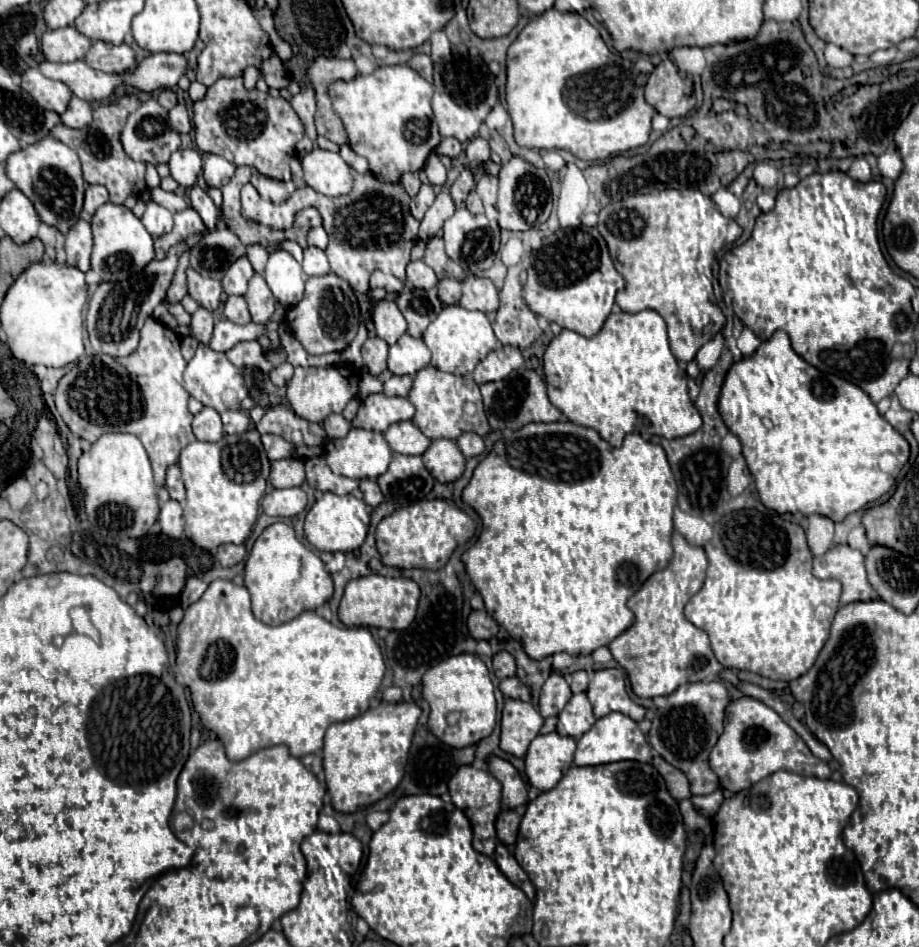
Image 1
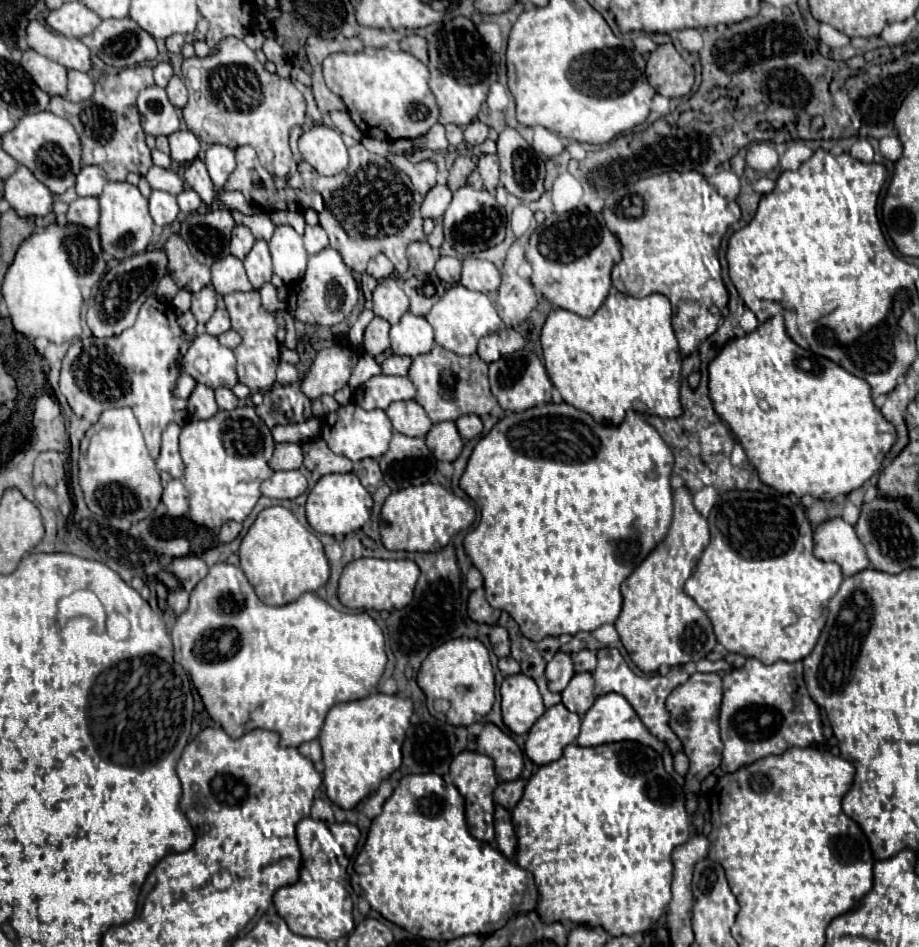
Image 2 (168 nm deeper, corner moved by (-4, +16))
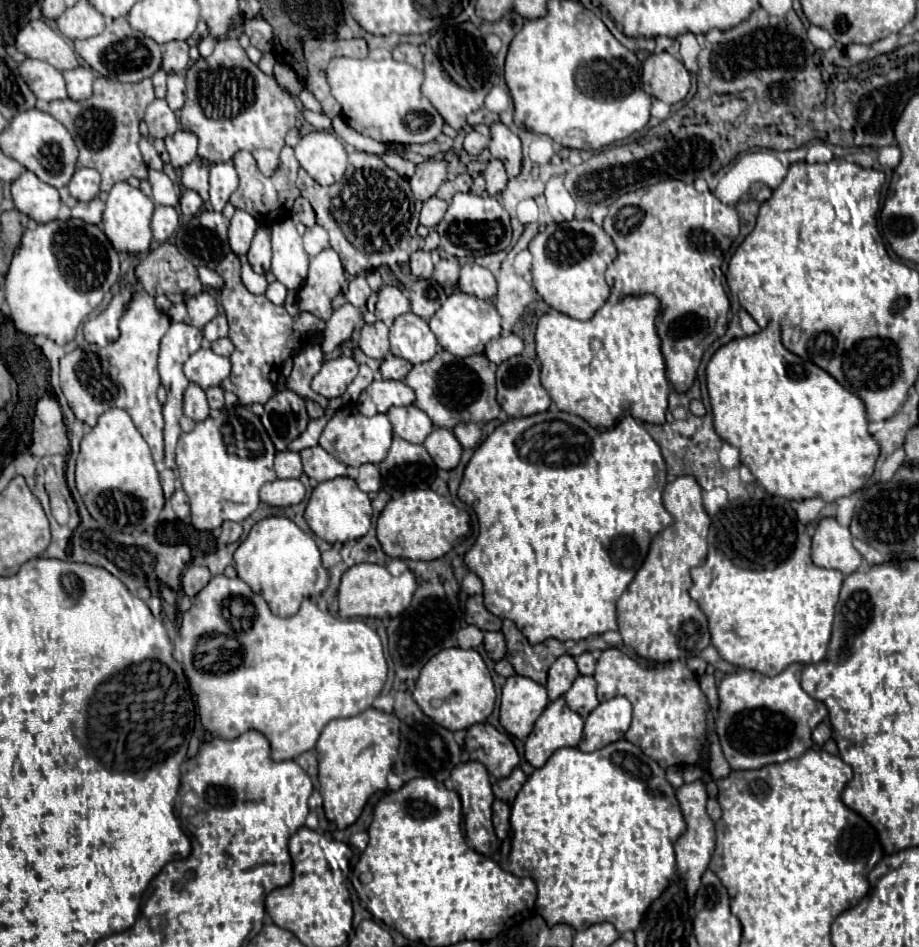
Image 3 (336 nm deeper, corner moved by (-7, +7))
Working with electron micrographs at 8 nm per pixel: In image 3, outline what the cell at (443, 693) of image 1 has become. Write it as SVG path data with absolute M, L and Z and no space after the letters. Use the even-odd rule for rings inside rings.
M452 647L436 653L436 657L430 657L430 661L422 667L414 689L414 701L432 721L444 725L446 729L458 731L486 721L494 709L496 691L480 653L474 649Z

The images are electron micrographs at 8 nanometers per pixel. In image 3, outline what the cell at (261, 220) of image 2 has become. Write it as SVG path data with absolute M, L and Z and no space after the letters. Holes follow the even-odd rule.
M216 163L210 167L210 203L214 211L222 211L228 203L228 197L238 187L238 175L234 165L228 163Z

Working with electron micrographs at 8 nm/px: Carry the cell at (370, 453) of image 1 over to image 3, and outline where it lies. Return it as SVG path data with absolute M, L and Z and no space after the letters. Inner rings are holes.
M346 405L334 413L334 417L326 423L320 435L320 447L334 455L340 463L360 467L364 463L380 463L388 455L392 443L392 425L384 413L376 413L374 417L362 415L354 405Z

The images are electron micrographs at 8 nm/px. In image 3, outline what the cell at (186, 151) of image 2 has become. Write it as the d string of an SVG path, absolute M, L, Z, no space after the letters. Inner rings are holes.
M180 129L172 137L166 137L164 143L166 143L166 149L170 153L170 163L174 167L184 167L186 163L190 163L196 157L198 139L194 133Z

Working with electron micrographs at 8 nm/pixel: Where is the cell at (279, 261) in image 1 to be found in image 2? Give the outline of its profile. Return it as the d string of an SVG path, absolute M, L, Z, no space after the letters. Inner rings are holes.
M291 226L275 228L269 252L273 258L273 270L285 284L293 284L305 276L309 254L305 252L303 236L299 236Z

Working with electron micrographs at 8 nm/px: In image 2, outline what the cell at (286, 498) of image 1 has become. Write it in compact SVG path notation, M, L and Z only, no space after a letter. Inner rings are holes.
M299 470L291 472L275 472L261 484L261 492L267 498L297 498L307 490L307 478Z

